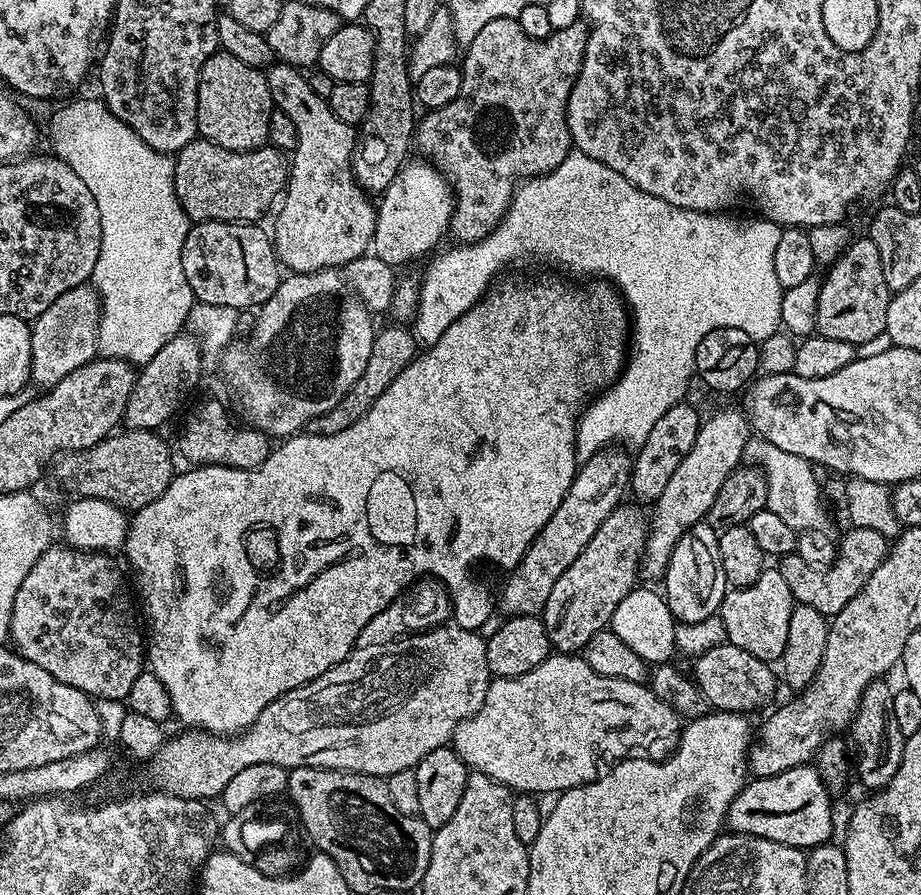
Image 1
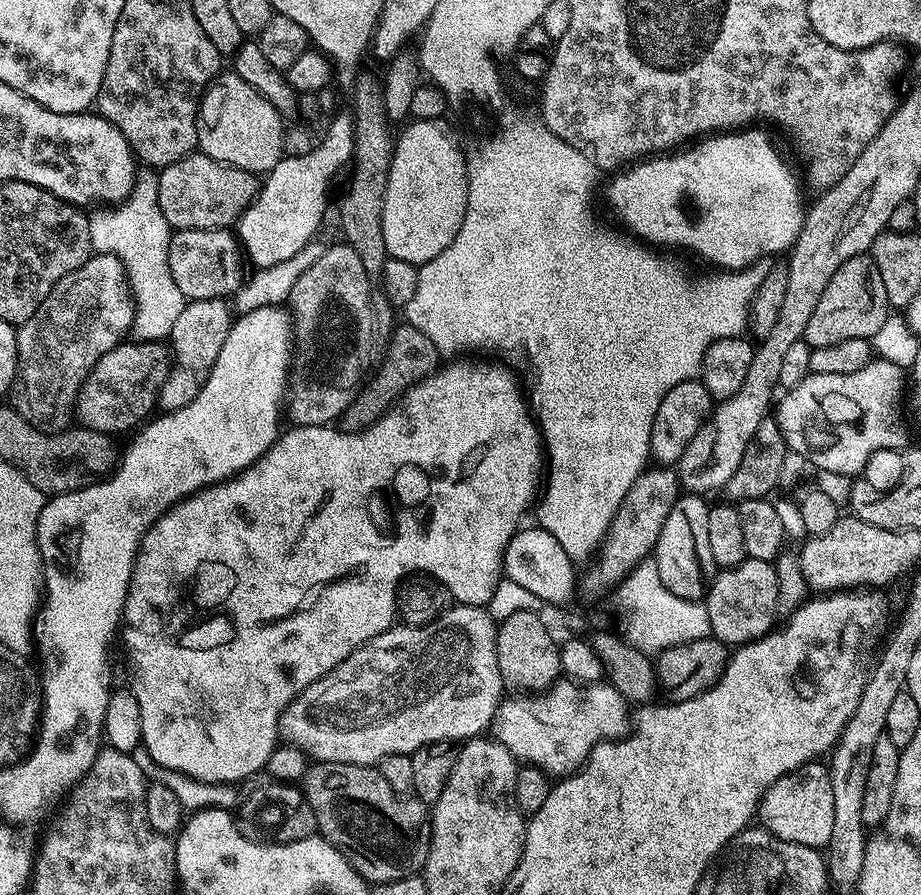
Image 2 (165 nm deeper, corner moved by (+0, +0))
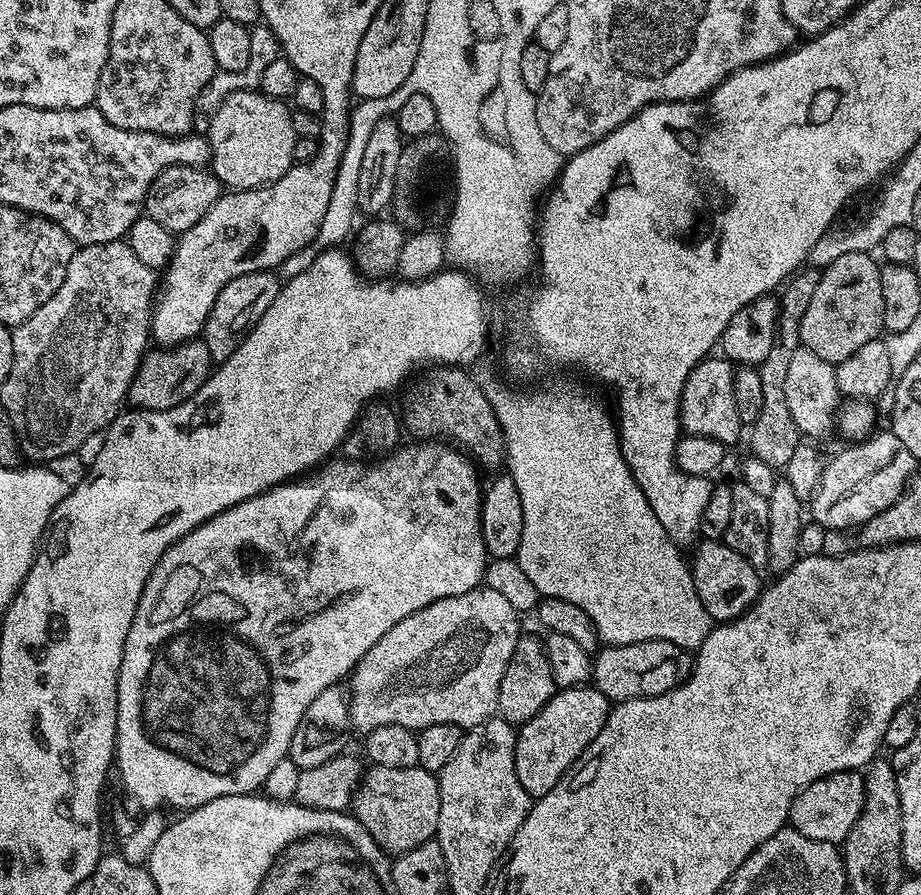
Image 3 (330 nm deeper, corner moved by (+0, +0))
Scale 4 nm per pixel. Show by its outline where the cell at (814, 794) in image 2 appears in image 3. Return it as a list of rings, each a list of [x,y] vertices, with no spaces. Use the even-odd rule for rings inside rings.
[[[849,770],[835,772],[829,776],[810,782],[810,786],[802,788],[794,798],[792,808],[788,812],[791,827],[796,828],[806,838],[814,838],[818,842],[830,842],[843,845],[850,834],[864,801],[864,778],[859,771]]]

